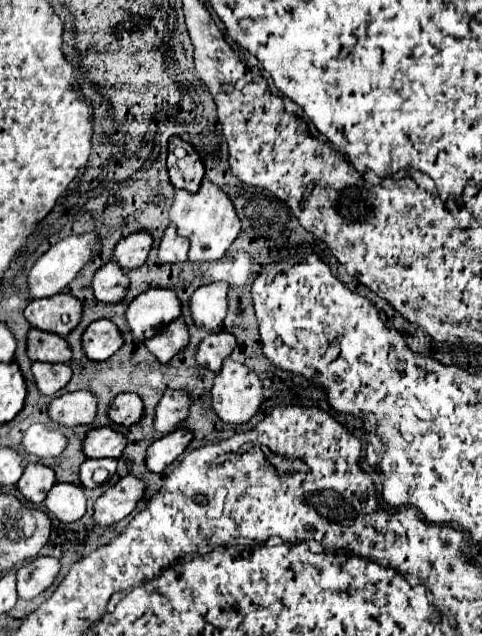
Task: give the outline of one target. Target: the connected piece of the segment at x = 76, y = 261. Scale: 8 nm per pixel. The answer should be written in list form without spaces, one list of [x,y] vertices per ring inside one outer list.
[[[85,233],[85,235],[73,235],[73,237],[65,237],[61,239],[57,245],[53,245],[47,253],[43,253],[35,265],[31,267],[31,271],[27,273],[27,291],[31,299],[37,297],[51,297],[61,293],[73,279],[75,275],[83,269],[83,265],[91,259],[91,255],[99,251],[99,243],[97,243],[97,233]]]

